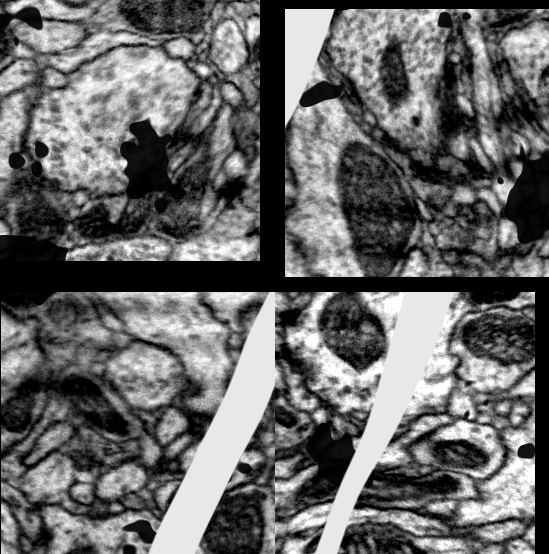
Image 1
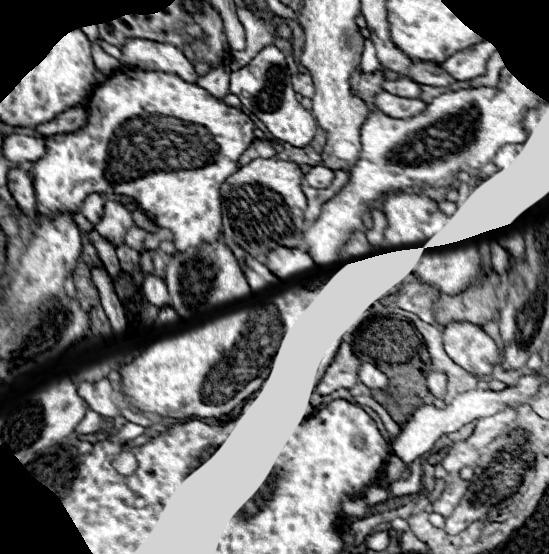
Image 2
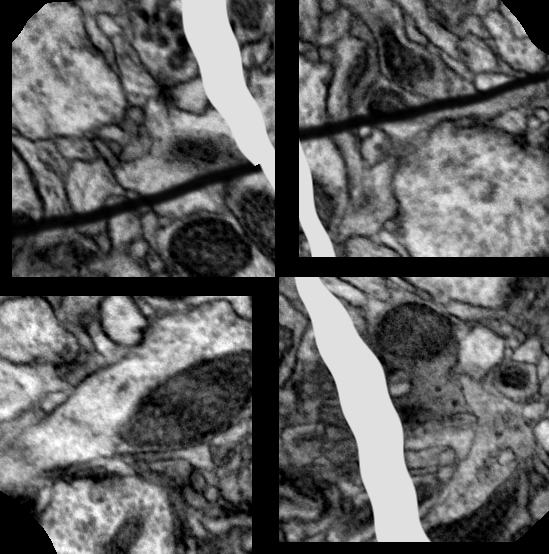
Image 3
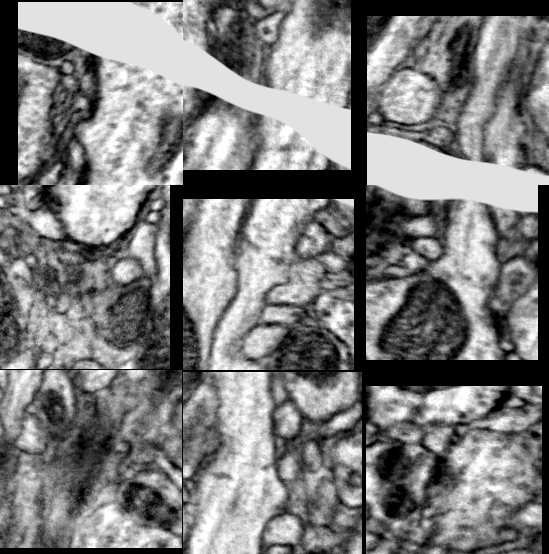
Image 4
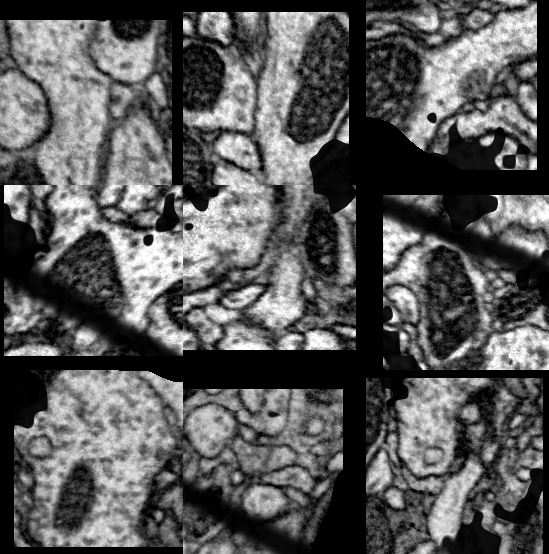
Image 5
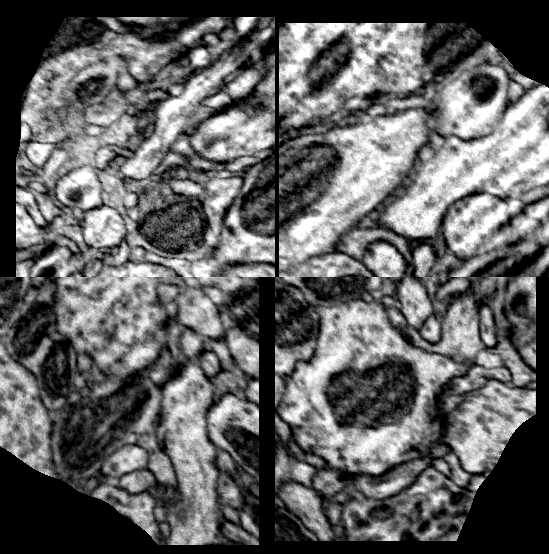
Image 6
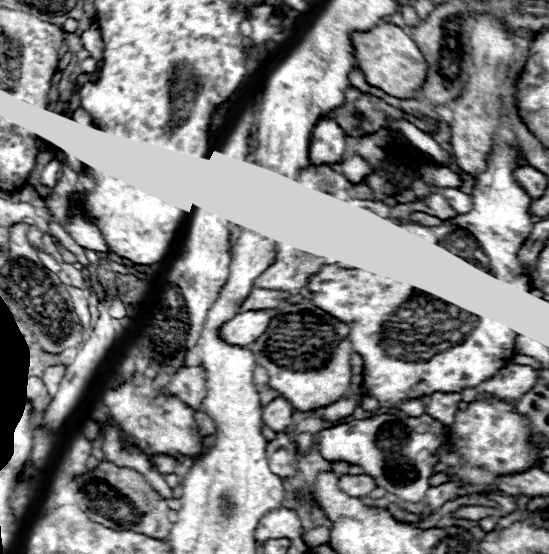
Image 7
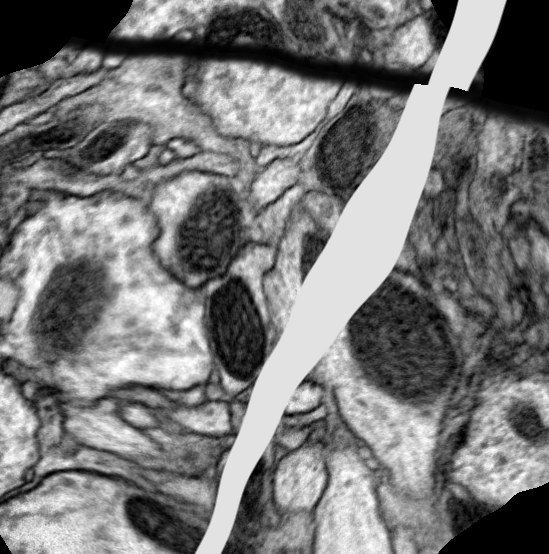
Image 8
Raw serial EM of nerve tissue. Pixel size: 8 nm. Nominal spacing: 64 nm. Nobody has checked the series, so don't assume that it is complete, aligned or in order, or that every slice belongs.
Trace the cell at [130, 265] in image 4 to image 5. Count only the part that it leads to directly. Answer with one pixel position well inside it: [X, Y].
[393, 498]

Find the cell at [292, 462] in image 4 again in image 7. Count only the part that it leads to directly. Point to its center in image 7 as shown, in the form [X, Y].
[282, 452]

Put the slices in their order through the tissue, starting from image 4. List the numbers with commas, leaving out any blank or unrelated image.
4, 7, 2, 5, 6, 1, 8, 3

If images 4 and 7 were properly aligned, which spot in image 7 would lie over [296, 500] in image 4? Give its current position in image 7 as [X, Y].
[292, 492]

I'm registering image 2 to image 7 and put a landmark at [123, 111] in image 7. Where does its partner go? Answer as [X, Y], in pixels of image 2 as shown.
[318, 516]

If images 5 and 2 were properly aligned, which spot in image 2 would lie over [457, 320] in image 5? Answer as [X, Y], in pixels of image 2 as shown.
[459, 135]

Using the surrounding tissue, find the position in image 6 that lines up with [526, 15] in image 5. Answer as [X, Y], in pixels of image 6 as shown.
[204, 433]

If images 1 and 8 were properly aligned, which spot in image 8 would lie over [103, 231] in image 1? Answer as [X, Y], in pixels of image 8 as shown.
[226, 30]

